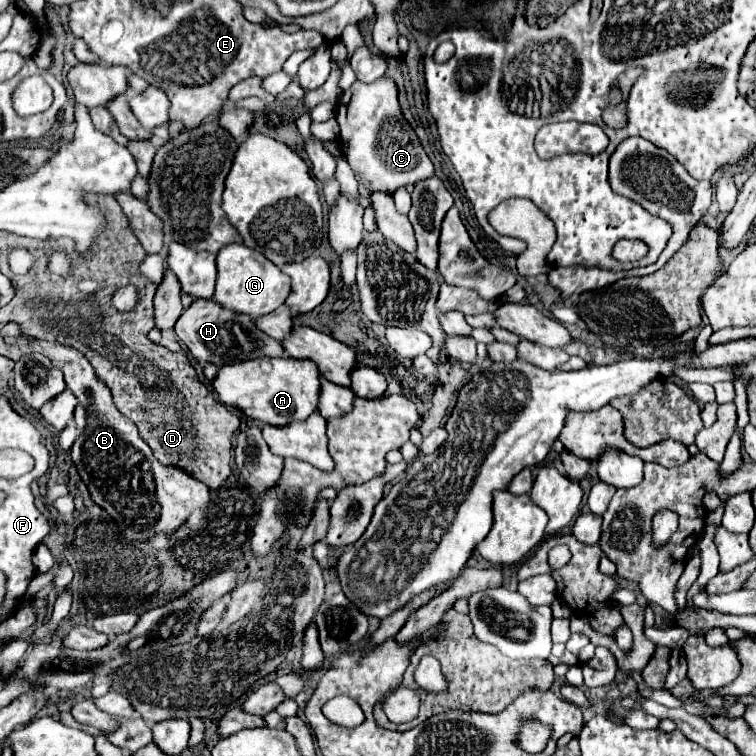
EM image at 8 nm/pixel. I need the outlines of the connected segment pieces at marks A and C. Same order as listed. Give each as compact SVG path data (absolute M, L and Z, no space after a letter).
M255 358L245 362L225 364L213 388L219 394L219 400L225 406L239 408L245 416L271 424L271 426L287 426L293 420L305 420L313 412L317 412L319 404L319 370L311 360L295 360L295 358Z
M383 76L371 84L355 82L339 98L337 122L341 126L341 150L353 170L367 178L371 192L381 190L391 194L399 186L413 186L415 182L433 176L431 160L401 112L393 78Z

